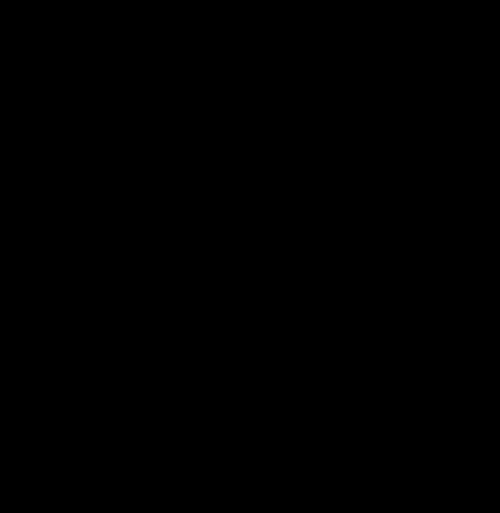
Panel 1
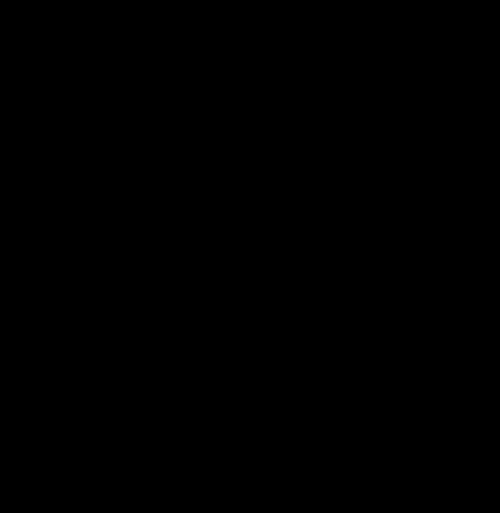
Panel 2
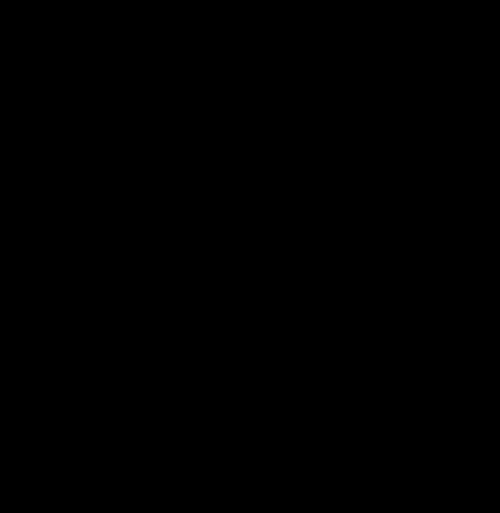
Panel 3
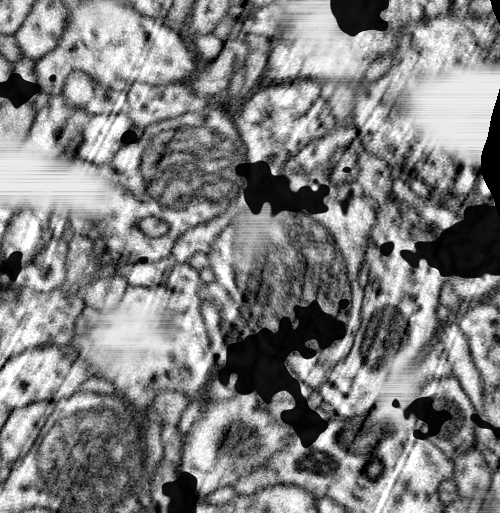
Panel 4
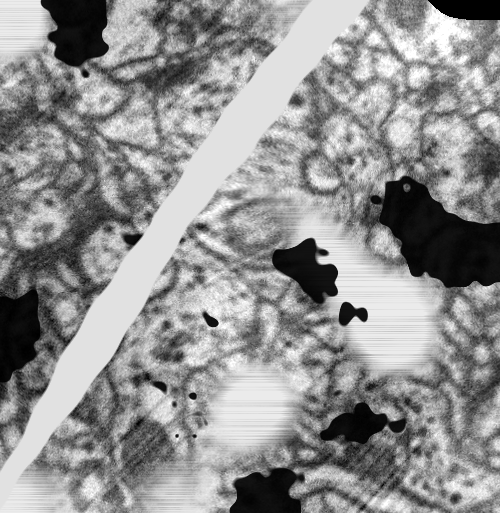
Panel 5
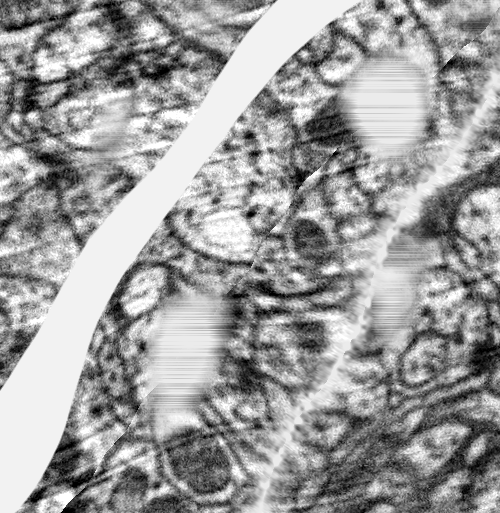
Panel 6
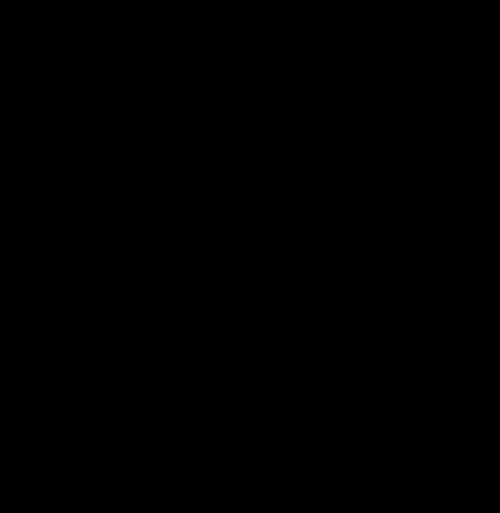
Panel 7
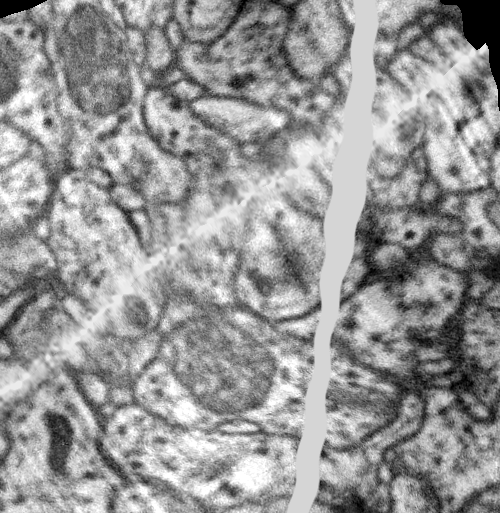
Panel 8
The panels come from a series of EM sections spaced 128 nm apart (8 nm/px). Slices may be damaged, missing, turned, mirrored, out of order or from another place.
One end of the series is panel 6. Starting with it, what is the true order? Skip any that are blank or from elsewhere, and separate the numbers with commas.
6, 5, 8, 4

